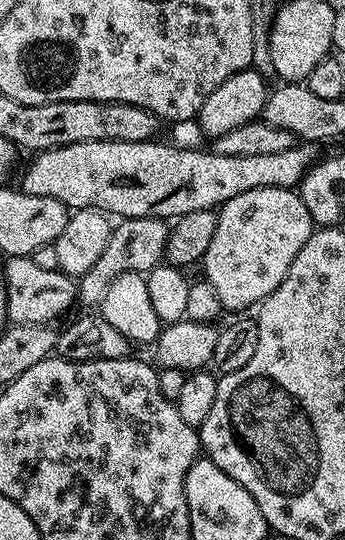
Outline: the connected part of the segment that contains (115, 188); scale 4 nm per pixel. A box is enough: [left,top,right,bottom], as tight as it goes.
[17,139,320,219]

